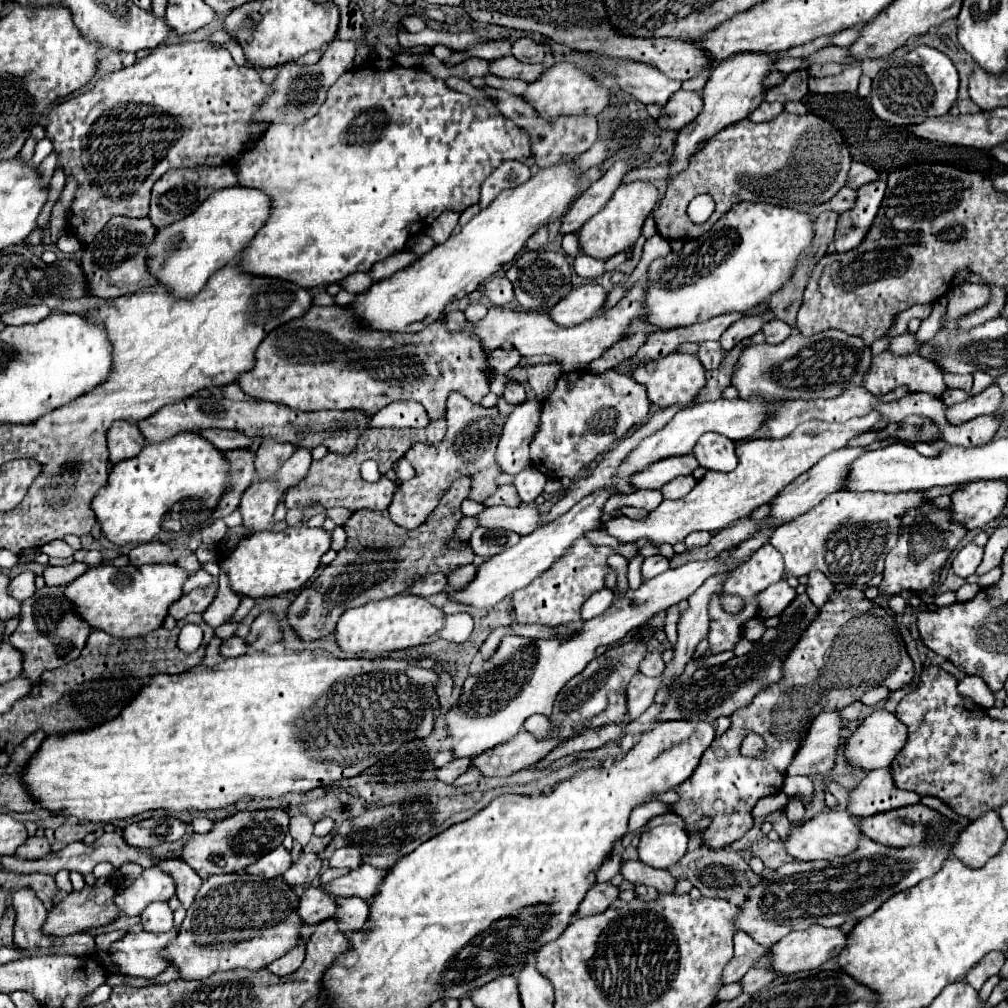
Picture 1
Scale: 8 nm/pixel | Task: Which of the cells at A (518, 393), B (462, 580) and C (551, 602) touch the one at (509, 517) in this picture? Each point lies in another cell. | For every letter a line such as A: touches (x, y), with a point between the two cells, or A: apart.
A: apart
B: apart
C: apart

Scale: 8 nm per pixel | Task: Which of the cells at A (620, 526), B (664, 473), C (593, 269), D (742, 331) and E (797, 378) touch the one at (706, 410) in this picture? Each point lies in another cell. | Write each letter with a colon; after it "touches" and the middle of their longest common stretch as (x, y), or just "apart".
A: touches (744, 440)
B: touches (658, 460)
C: apart
D: apart
E: touches (763, 396)

